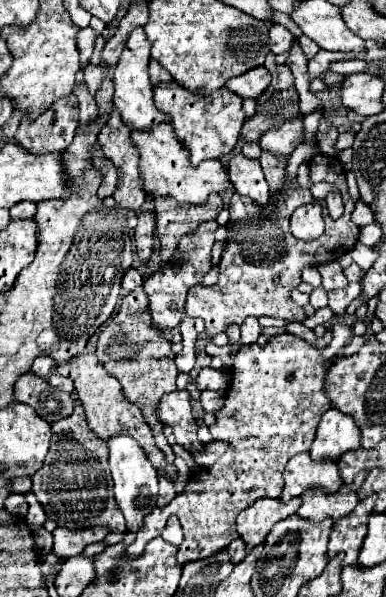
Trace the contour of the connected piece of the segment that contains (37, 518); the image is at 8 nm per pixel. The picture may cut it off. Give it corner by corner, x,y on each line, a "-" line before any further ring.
31,491
23,493
23,497
25,497
25,501
29,503
29,513
27,513
25,521
29,523
29,529
31,529
31,531
37,531
37,529
39,529
39,527
43,527
43,523
47,521
45,511
41,509
41,505
39,505
37,497
35,497

